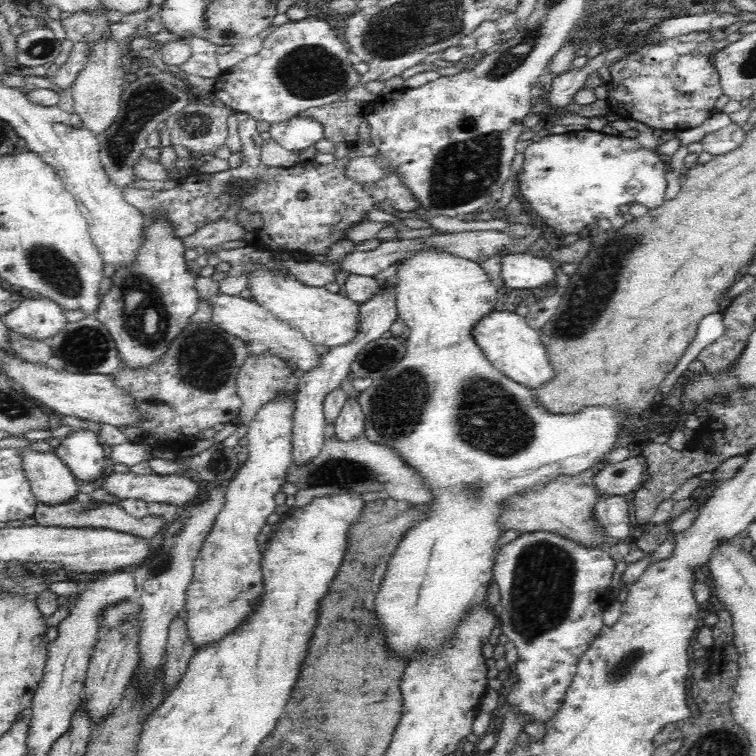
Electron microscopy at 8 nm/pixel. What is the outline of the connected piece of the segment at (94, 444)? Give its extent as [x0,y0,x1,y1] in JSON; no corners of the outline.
[55,429,106,487]

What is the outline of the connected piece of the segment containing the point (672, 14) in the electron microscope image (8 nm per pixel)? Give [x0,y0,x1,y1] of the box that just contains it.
[607,4,723,132]

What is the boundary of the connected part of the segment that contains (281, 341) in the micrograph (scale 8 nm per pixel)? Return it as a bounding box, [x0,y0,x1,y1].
[201,292,320,372]

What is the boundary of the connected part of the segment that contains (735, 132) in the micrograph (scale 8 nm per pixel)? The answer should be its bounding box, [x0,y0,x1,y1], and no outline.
[699,121,747,156]

